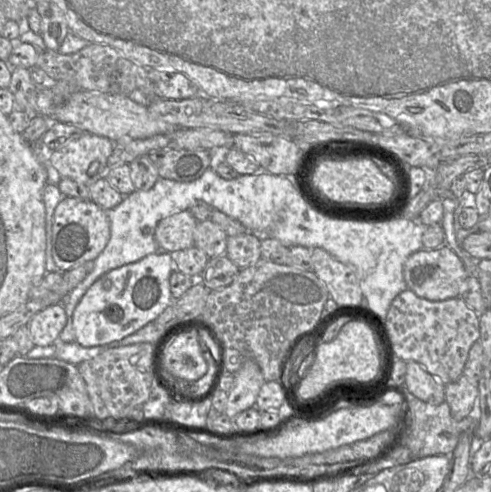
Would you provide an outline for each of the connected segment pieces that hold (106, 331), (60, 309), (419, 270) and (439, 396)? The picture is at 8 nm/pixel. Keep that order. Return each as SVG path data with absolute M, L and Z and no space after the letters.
M158 251L102 275L75 307L72 317L75 341L83 347L107 345L154 322L174 302L169 284L174 270L172 255Z
M61 303L46 307L28 322L35 346L47 346L55 342L67 323L65 308Z
M442 245L433 250L422 248L408 256L403 265L403 276L407 289L418 297L429 301L443 301L459 297L468 272L461 259L447 245Z
M406 361L404 387L418 399L438 405L445 401L444 386L419 363Z

